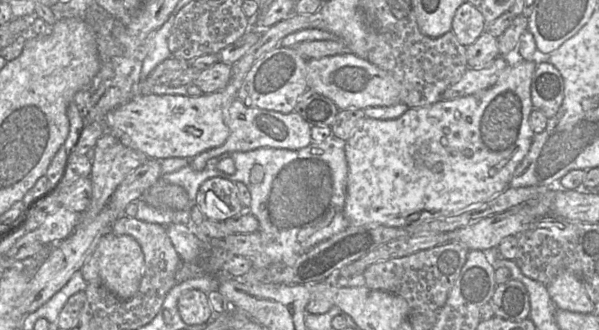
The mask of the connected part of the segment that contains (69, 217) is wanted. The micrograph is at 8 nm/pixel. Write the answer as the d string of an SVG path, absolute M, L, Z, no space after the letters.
M60 208L47 216L37 228L37 239L44 245L56 245L68 238L78 226L80 213Z

